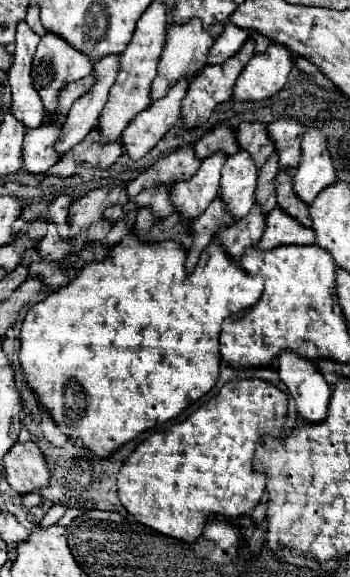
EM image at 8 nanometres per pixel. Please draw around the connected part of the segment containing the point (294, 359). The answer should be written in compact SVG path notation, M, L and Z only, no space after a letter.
M281 351L279 377L295 399L297 411L305 421L323 421L331 397L331 385L325 381L317 363L301 357L297 351Z

